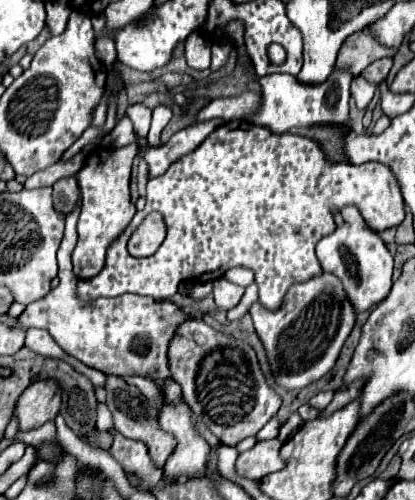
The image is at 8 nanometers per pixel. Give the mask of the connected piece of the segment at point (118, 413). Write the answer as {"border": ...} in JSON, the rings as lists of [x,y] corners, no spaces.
{"border":[[[106,374],[106,382],[104,382],[104,388],[106,388],[106,406],[108,410],[112,412],[112,418],[114,418],[114,428],[124,434],[126,438],[132,438],[132,440],[142,440],[146,442],[146,446],[150,448],[150,458],[158,468],[164,466],[170,450],[174,448],[174,440],[168,440],[170,436],[166,432],[162,432],[158,428],[158,420],[156,420],[156,412],[152,410],[152,406],[148,404],[148,400],[144,398],[144,394],[136,388],[136,386],[130,386],[126,384],[122,378],[114,376],[114,374]]]}

